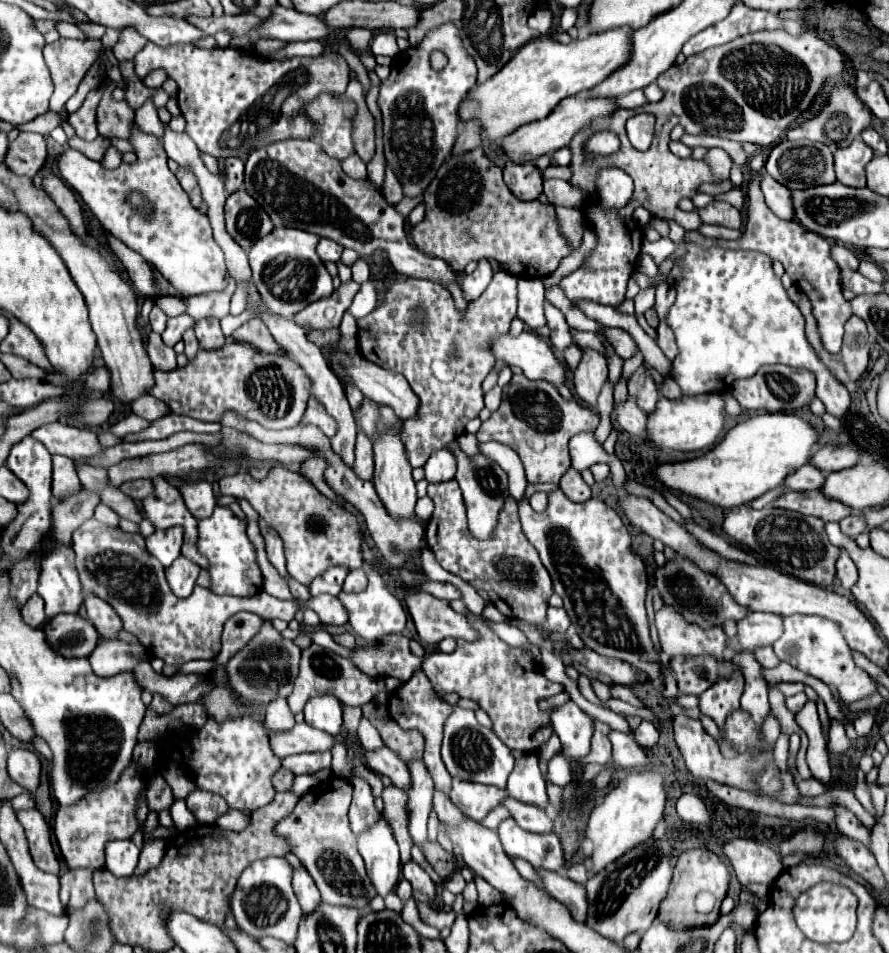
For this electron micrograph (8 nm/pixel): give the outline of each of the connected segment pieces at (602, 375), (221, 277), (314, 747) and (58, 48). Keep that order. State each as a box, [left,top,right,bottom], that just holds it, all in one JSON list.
[[573,348,607,406],[57,124,227,298],[269,724,335,758],[43,38,101,111]]

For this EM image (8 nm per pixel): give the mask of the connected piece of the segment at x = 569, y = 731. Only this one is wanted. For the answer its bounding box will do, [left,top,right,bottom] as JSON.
[551,702,593,758]

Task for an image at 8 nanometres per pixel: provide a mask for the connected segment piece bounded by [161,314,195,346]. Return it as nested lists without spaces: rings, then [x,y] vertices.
[[[187,314],[169,318],[169,320],[167,320],[167,328],[165,328],[165,332],[161,334],[161,336],[163,336],[163,342],[165,342],[167,346],[175,346],[175,344],[181,340],[183,332],[189,330],[189,328],[193,328],[193,326],[195,326],[195,320],[193,320],[191,316],[187,316]]]

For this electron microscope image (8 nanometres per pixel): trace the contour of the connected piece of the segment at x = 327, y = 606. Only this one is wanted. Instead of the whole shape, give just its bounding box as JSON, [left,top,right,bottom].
[290,594,347,626]

